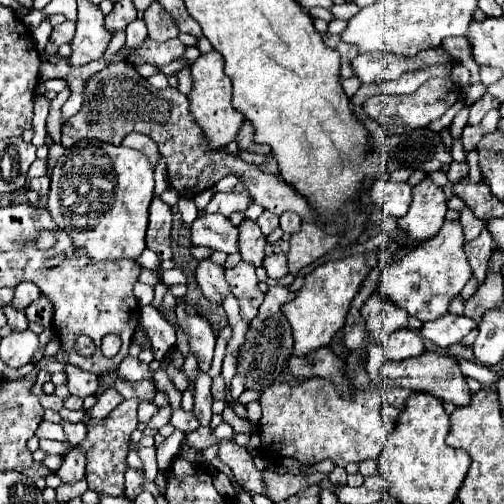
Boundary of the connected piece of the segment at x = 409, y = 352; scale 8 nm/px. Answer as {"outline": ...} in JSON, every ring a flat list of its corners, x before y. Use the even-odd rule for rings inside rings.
{"outline":[[399,329,391,333,385,343,385,357,393,361,415,357,415,355,421,355,423,351,425,351,425,345,421,337,411,329]]}

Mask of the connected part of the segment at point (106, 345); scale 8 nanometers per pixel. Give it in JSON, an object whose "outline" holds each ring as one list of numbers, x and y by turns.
{"outline":[[108,334,102,339,101,350,106,357,115,356,121,347,121,340,117,335]]}

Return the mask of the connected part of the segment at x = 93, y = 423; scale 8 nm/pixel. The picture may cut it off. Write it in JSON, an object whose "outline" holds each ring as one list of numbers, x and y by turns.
{"outline":[[133,397,125,403,121,403,119,407,115,407,105,419,87,421,87,437,79,447,83,447,85,455,87,455,85,476,88,489,95,493,121,495,125,491,123,473,127,469,126,457,129,453,129,439,137,427,137,407,139,407,139,399]]}

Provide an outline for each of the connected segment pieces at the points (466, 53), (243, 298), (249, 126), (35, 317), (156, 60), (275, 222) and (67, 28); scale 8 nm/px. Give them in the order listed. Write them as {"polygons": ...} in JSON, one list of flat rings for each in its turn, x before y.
{"polygons":[[[467,35,461,37,449,37,441,43,453,57,457,57,469,71,471,71,471,83,479,81,479,65,473,59,473,47,469,43]],[[239,261,231,271,225,271,227,283,231,285,233,295,239,299,241,305,241,317,245,321,251,321,257,315,257,309,263,301,263,293,257,287,255,267,251,263]],[[245,121,243,125,241,125,241,129,239,129,239,133,237,133,237,143,239,143,239,147,241,149,245,149,245,151,251,151,251,153,259,153,259,155,269,155,271,153,271,149,267,147,267,145,257,145,255,141,253,141,253,123,249,123,249,121]],[[41,295,39,299,35,299,27,309,25,309,25,313,27,313,27,319,29,321,35,321,35,323,41,323,41,325,51,325,51,321,53,321,53,305,51,305,51,301,45,297,45,295]],[[175,37,175,39,169,39,165,43,157,43,157,41,151,41,147,39,141,47,137,47,129,57,127,57,127,63,133,63,133,65,143,65,143,63,151,63,155,67,163,67,175,59,179,59,185,51,185,45]],[[263,211,263,215,257,219,257,225,261,227,261,231,265,235,269,235,269,233,273,233,279,227,279,215,269,213,269,211]],[[65,21,65,23,53,27,53,33,51,33,51,37,49,37,49,43,47,43,45,51,41,53,41,59,45,61,45,57,47,57,49,53,55,53,55,51,59,49,59,45,69,43,69,41,73,39,73,35,75,35,75,23,73,23,73,21]]]}

